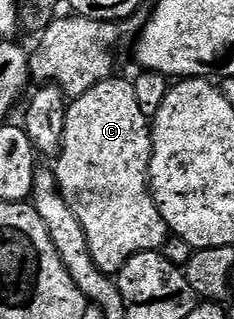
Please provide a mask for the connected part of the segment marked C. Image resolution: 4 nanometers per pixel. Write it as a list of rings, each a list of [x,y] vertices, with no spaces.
[[[120,77],[106,79],[99,83],[89,93],[74,96],[67,104],[67,116],[65,117],[65,133],[63,134],[63,149],[57,157],[59,164],[53,167],[55,176],[59,179],[59,191],[65,197],[65,201],[77,213],[77,221],[81,221],[81,229],[85,229],[85,237],[89,241],[89,249],[93,253],[93,261],[100,267],[106,275],[118,276],[119,270],[137,253],[146,251],[158,251],[169,238],[167,222],[161,217],[161,213],[155,204],[155,198],[151,195],[151,123],[149,116],[141,109],[141,104],[137,101],[134,82],[127,83]]]

